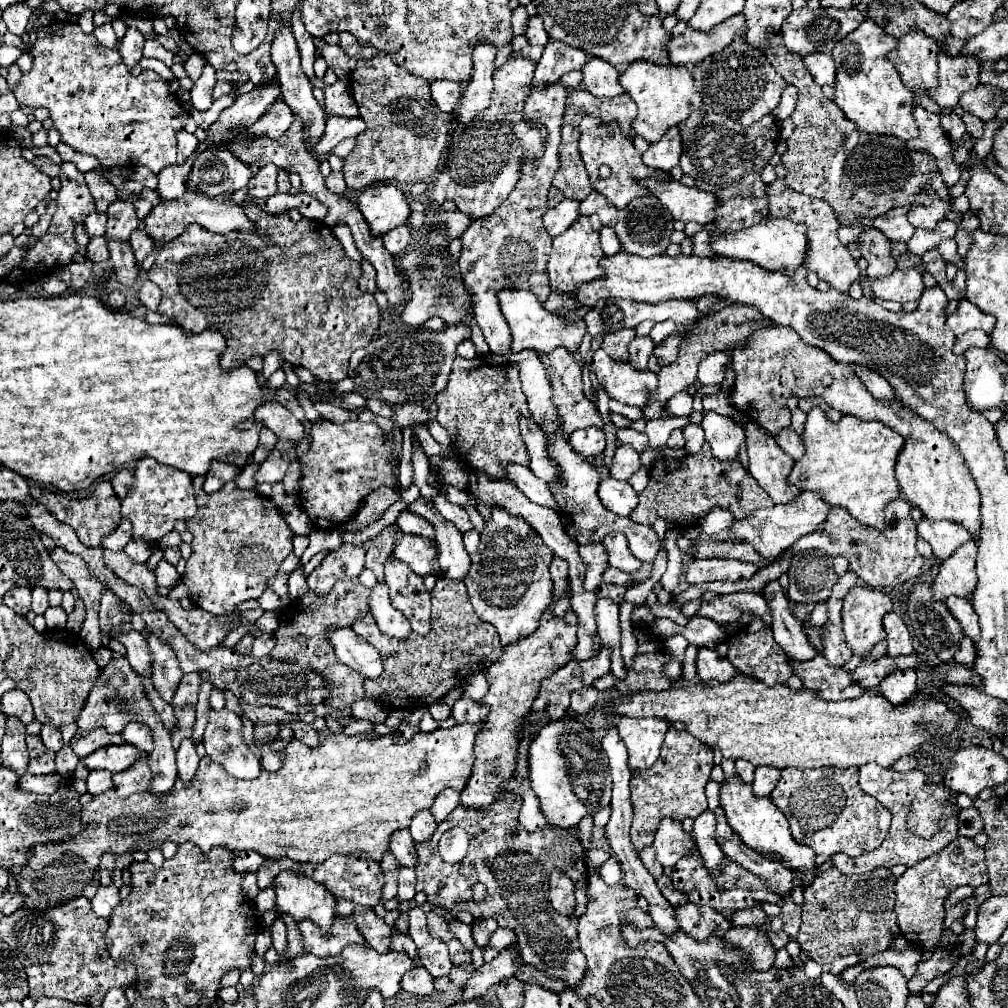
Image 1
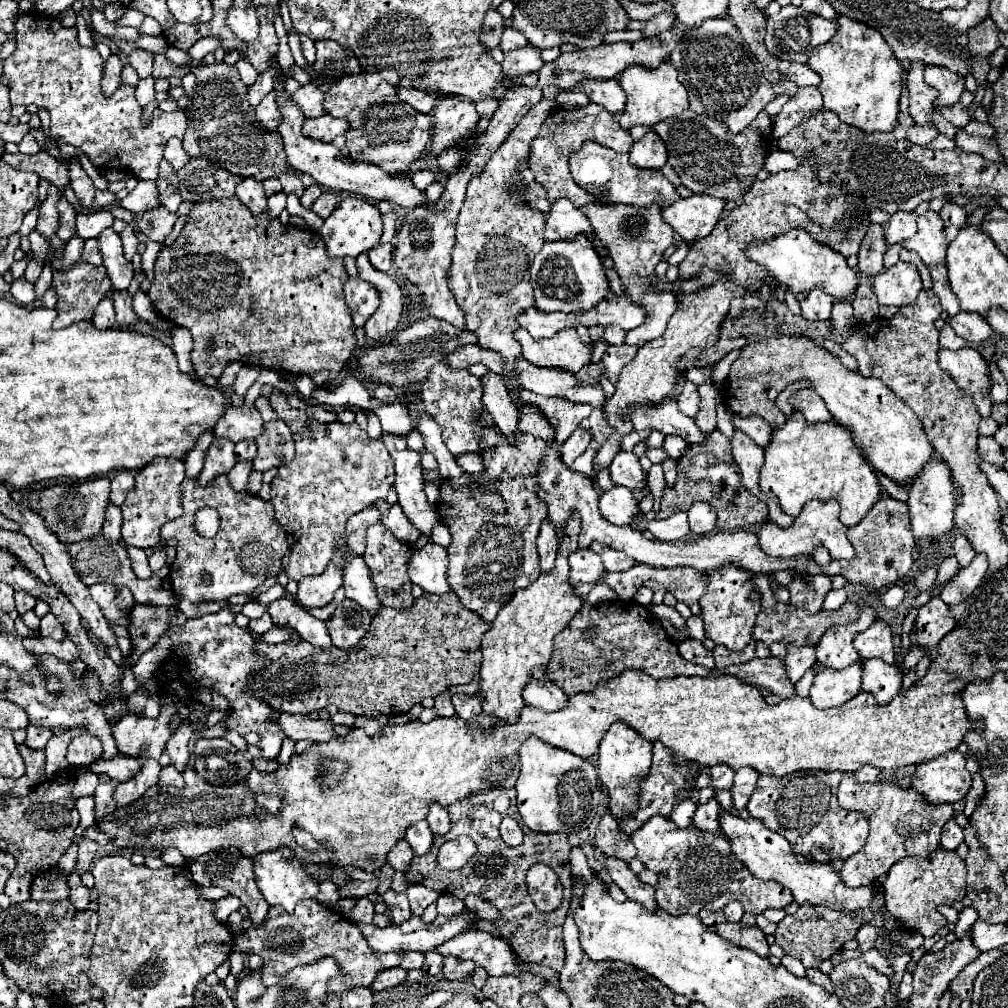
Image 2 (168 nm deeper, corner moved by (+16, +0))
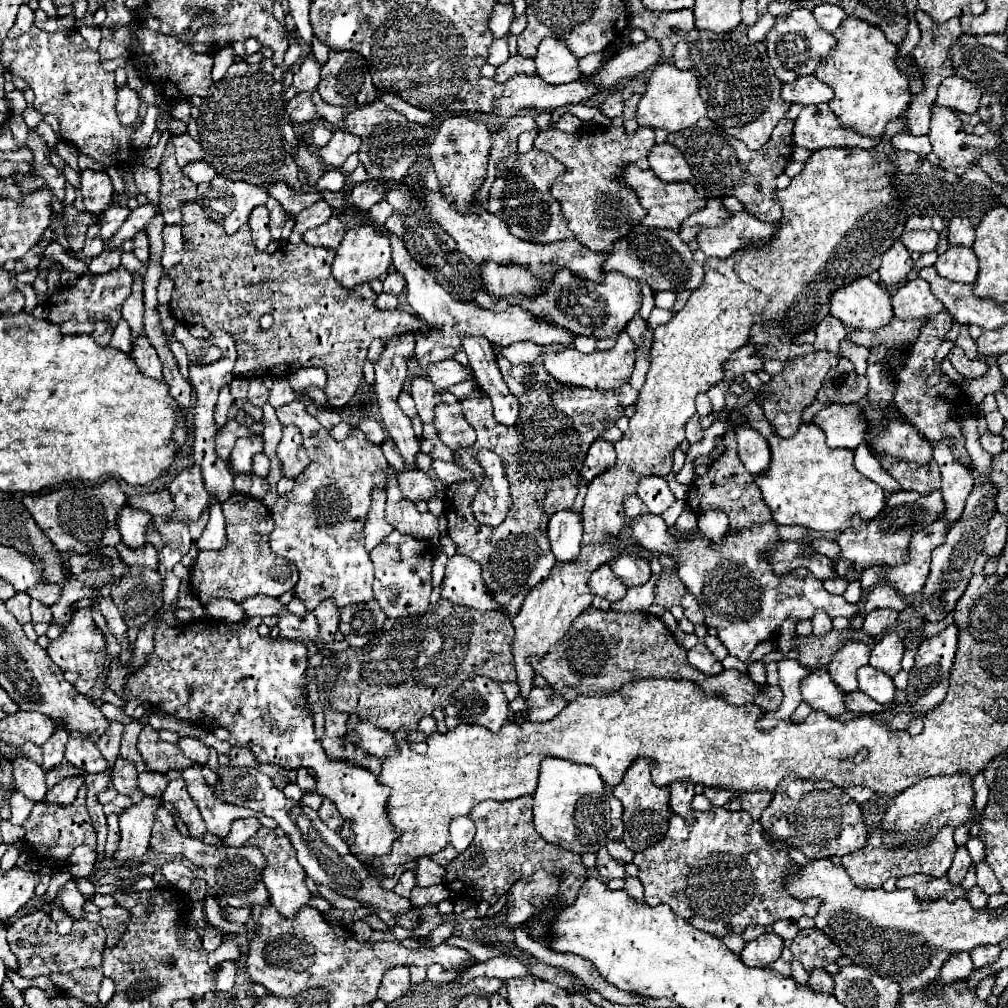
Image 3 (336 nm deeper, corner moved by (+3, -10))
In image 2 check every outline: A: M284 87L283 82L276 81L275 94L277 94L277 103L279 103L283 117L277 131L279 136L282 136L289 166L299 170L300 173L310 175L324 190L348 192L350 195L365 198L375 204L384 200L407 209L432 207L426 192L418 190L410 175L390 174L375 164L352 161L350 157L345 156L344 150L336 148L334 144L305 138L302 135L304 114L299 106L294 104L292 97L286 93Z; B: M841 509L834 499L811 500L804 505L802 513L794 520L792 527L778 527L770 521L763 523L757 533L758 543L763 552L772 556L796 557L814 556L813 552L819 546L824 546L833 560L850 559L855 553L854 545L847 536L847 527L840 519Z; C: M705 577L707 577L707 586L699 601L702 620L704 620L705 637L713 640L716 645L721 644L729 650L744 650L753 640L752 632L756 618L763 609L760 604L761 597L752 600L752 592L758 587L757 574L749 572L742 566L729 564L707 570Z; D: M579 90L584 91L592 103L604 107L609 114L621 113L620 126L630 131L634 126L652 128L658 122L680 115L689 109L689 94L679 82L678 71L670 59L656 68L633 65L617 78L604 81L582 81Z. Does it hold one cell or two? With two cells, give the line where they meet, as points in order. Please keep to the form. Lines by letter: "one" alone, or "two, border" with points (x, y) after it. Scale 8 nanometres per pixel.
A: one
B: one
C: one
D: two, border (617, 78), (619, 85), (626, 95), (625, 106), (622, 112)

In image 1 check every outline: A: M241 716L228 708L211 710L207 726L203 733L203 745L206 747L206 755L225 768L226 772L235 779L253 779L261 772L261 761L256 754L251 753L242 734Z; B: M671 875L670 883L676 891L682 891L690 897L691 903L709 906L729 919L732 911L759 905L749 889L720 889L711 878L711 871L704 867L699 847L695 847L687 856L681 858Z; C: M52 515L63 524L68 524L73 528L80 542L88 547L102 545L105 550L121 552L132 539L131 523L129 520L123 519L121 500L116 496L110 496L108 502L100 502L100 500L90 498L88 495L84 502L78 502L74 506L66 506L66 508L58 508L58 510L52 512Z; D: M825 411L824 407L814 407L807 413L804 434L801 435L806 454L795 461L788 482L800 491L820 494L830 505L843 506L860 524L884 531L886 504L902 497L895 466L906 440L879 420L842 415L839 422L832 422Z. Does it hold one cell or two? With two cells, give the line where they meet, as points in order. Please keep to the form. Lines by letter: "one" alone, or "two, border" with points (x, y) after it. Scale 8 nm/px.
A: one
B: one
C: two, border (123, 519), (112, 531), (101, 538), (101, 544)
D: one

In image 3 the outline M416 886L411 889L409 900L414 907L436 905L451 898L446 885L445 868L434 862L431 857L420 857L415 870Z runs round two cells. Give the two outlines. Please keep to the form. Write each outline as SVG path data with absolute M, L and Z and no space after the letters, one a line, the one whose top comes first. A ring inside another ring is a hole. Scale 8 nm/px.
M420 857L417 860L415 870L416 885L428 887L444 883L445 868L434 862L431 857Z
M444 883L428 887L416 885L411 889L409 896L411 905L414 907L425 906L426 904L436 905L450 898L450 892Z

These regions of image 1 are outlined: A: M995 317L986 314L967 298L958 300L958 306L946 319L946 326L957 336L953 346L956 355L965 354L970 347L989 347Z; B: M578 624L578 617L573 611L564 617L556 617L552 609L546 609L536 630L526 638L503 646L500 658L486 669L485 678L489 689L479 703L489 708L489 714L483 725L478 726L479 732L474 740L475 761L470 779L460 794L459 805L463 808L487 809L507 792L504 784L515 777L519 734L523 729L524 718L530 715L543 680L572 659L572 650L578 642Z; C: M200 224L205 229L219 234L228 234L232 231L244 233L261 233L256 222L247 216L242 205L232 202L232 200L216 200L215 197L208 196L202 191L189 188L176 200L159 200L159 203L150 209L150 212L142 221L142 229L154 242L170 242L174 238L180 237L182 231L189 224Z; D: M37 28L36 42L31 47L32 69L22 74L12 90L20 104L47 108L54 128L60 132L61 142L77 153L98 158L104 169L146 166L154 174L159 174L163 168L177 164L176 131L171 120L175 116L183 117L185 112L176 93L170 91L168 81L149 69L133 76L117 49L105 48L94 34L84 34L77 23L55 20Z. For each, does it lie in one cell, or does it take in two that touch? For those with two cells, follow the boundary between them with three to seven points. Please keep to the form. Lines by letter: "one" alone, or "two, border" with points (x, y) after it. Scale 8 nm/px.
A: two, border (988, 335), (983, 330), (977, 328), (968, 330), (957, 338)
B: one
C: one
D: one

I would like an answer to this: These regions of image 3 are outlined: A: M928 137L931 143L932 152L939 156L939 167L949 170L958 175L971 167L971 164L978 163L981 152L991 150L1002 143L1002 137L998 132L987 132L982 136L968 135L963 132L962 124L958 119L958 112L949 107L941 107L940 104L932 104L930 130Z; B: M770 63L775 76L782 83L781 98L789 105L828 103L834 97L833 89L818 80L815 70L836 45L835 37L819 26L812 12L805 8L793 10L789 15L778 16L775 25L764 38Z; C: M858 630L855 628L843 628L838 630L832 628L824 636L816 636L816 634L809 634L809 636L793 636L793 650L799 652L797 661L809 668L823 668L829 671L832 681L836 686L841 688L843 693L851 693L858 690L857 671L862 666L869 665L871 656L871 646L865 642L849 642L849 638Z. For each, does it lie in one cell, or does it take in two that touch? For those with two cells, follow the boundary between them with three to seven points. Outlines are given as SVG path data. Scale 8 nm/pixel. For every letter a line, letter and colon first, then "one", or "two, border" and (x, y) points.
A: one
B: two, border (814, 73), (798, 77), (782, 83)
C: two, border (849, 642), (833, 656), (825, 668)

